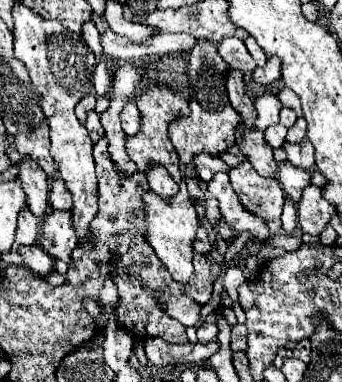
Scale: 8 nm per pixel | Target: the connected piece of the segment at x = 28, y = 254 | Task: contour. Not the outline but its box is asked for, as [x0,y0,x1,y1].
[20,243,54,277]

